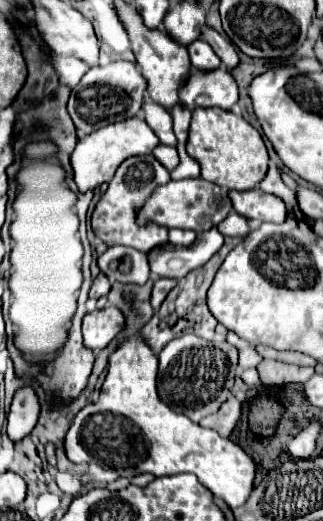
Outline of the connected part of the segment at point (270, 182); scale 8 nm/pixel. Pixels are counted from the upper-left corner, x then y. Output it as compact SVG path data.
M268 169L264 180L260 182L260 188L262 188L264 192L272 192L272 194L280 196L280 198L286 202L288 208L292 208L292 206L296 204L296 198L294 198L294 194L292 194L292 190L282 182L282 176L280 176L278 169Z

